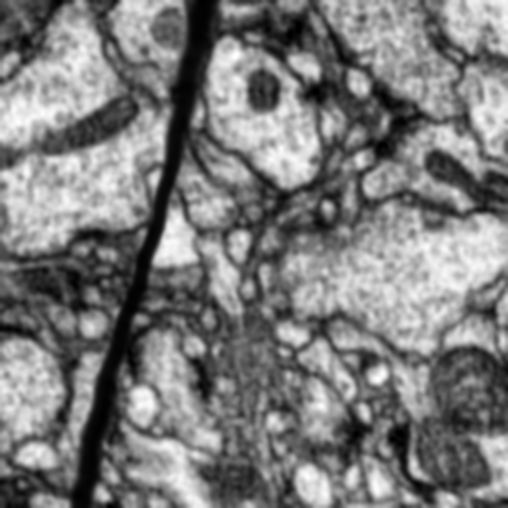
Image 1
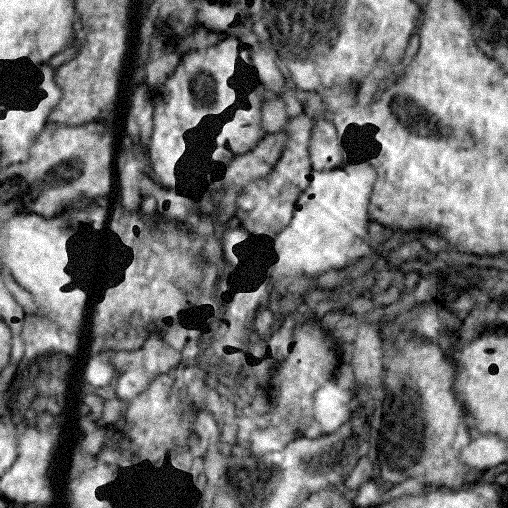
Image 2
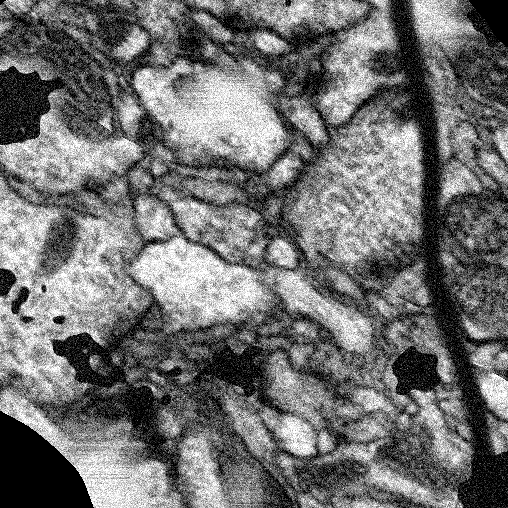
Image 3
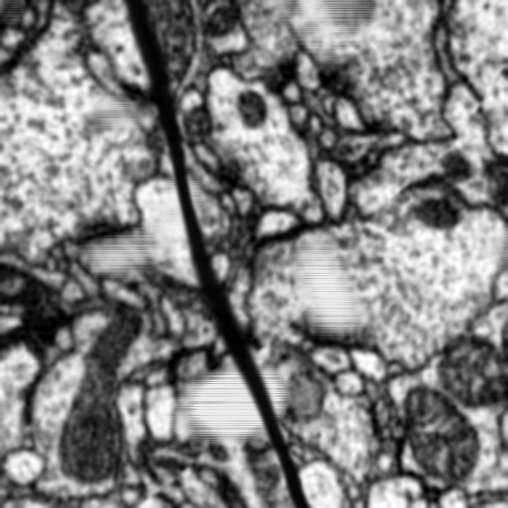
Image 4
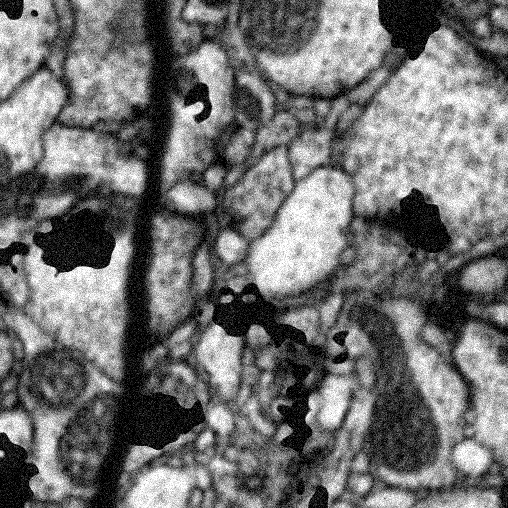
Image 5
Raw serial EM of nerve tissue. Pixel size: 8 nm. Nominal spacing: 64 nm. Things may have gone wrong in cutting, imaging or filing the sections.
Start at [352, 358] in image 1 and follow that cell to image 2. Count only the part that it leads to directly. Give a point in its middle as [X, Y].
[127, 360]

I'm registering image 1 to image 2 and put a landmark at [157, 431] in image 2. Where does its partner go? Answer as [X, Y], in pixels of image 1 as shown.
[323, 432]

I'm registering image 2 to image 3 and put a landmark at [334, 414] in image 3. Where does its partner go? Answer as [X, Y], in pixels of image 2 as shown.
[290, 409]

